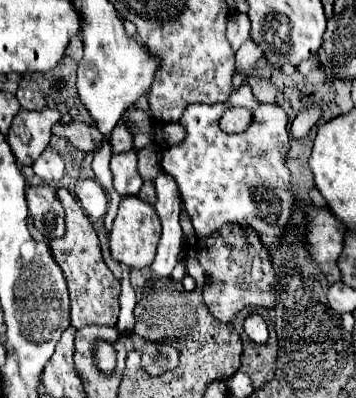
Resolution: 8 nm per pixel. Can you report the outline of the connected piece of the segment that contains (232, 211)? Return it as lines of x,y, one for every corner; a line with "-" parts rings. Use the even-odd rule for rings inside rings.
241,85
225,103
217,105
189,105
179,121
185,131
187,139
177,147
165,149
165,173
169,173
181,193
183,207
191,217
197,237
207,237
223,223
237,223
253,227
259,235
263,245
277,245
281,235
289,223
289,213
293,207
291,197
291,183
289,183
289,169
285,167
285,153
287,153
287,113
277,105
261,105
255,101
251,87
-
229,107
247,107
253,113
253,121
249,129
241,135
229,135
219,129
219,117

